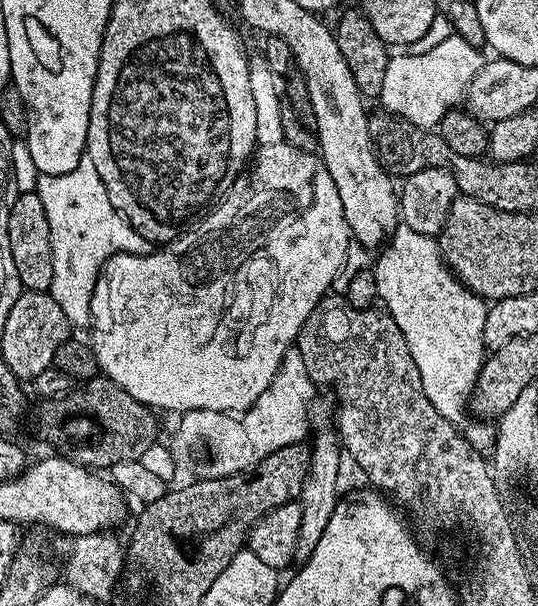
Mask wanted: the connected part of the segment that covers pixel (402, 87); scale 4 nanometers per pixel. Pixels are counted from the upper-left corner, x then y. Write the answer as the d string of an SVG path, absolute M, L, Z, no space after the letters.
M455 34L446 38L438 46L434 46L432 50L424 52L424 54L416 55L413 52L407 52L407 54L391 57L388 61L386 82L380 95L381 105L386 109L394 108L394 110L398 110L398 116L420 129L435 129L443 116L459 103L457 102L459 99L460 101L463 99L468 84L484 63L484 57L476 50L476 46L473 41Z

